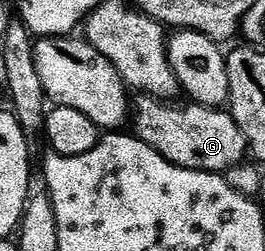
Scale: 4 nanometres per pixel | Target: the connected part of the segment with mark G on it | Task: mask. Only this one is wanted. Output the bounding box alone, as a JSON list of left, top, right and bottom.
[131,95,249,174]

